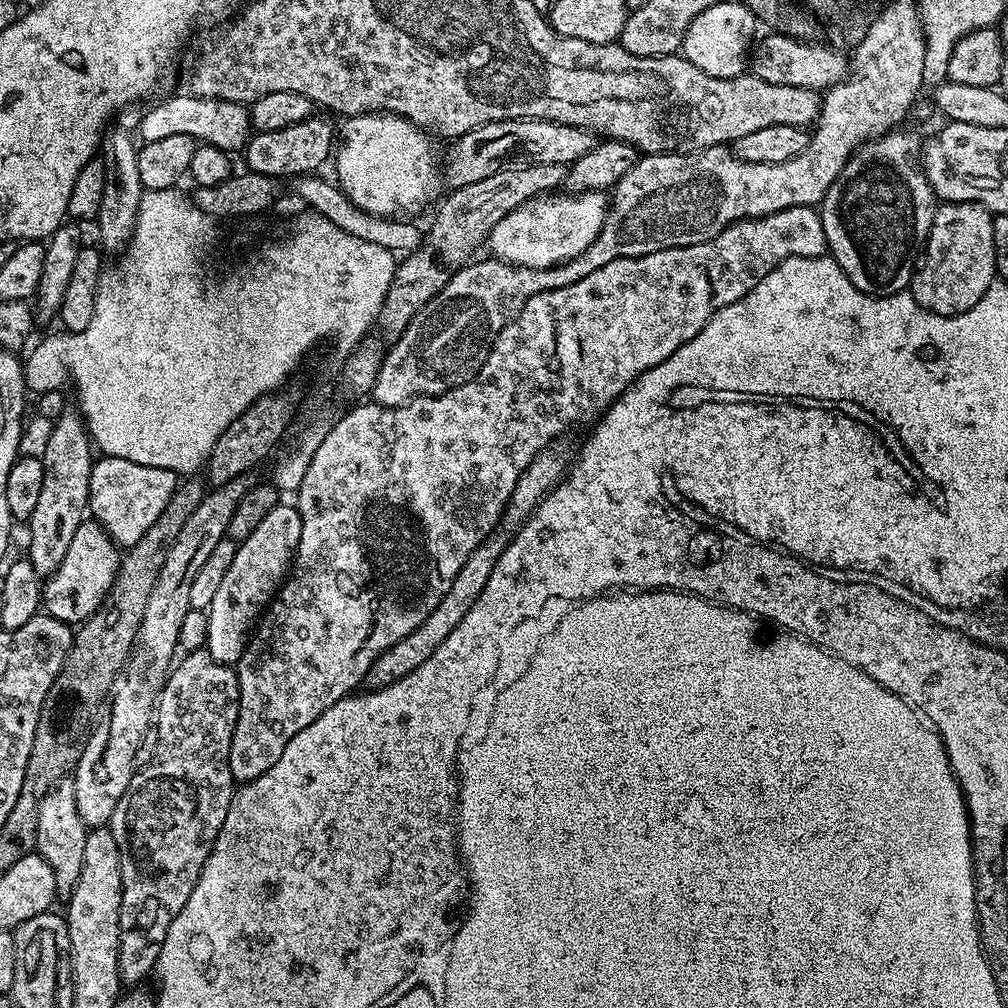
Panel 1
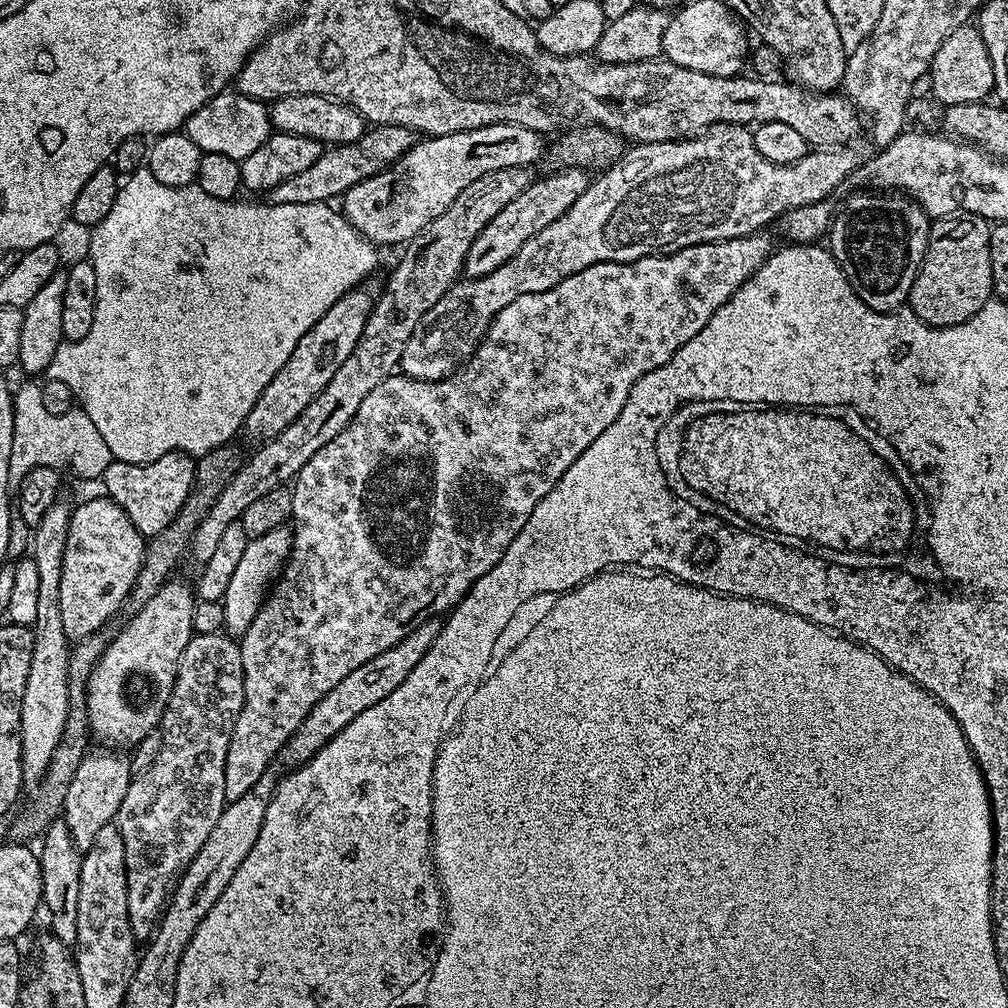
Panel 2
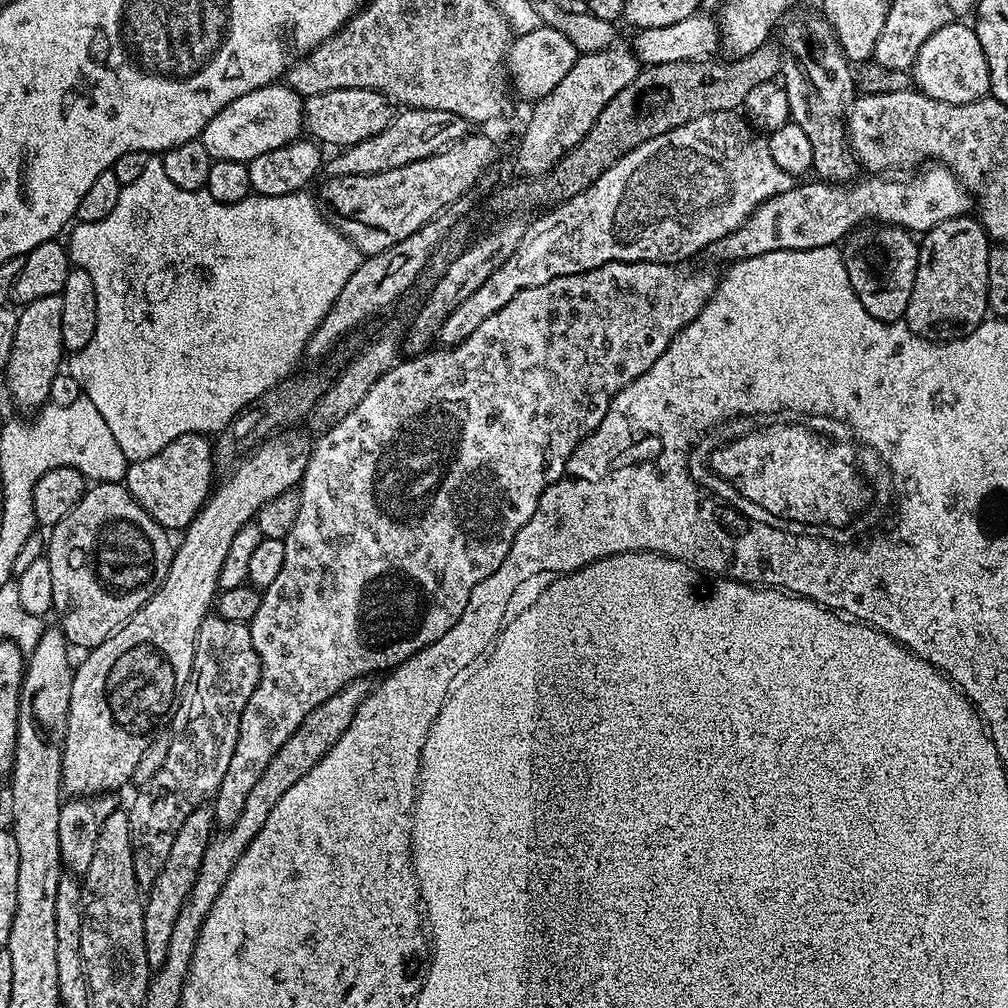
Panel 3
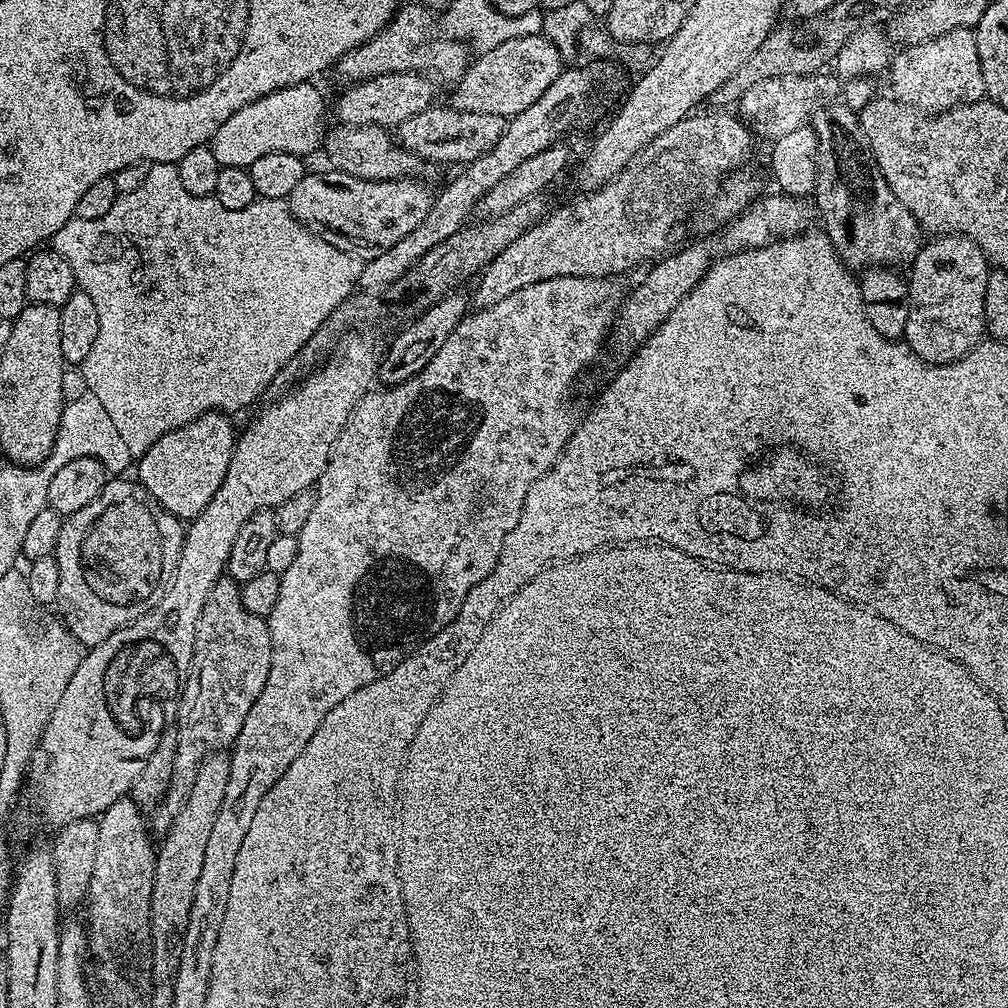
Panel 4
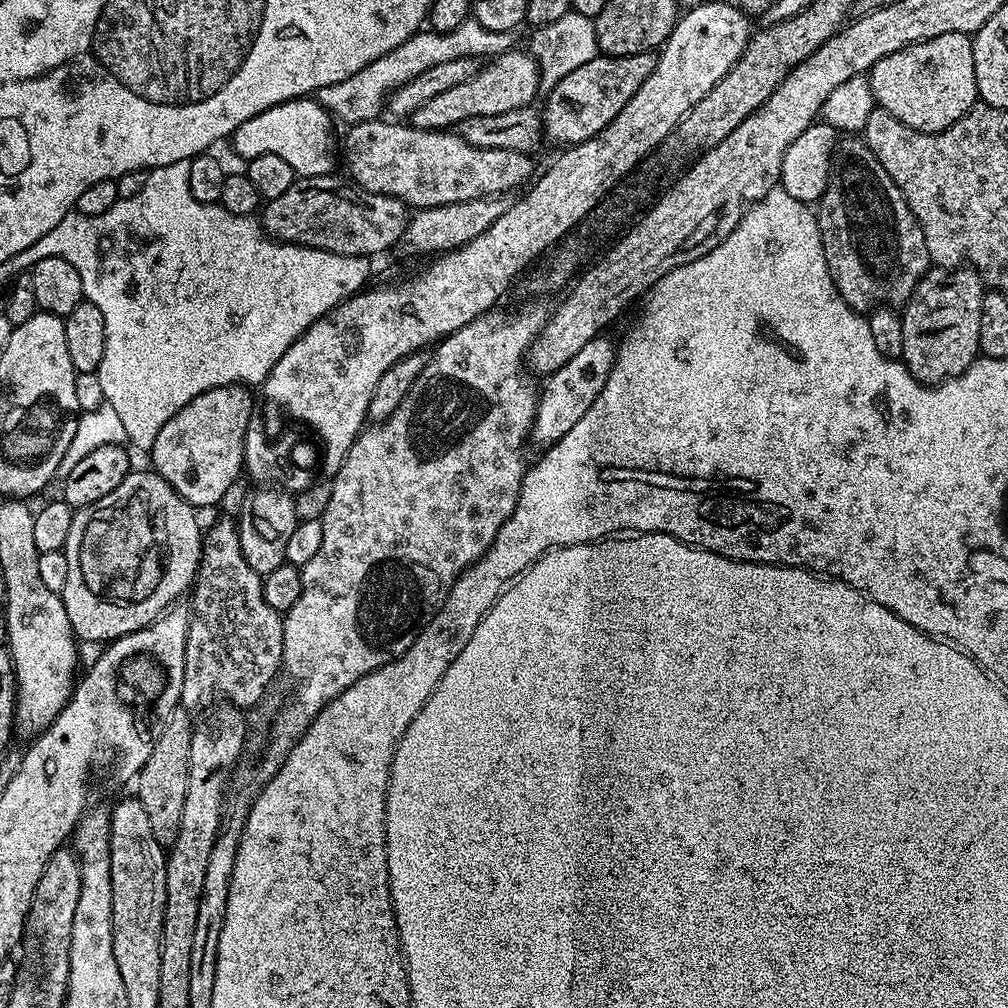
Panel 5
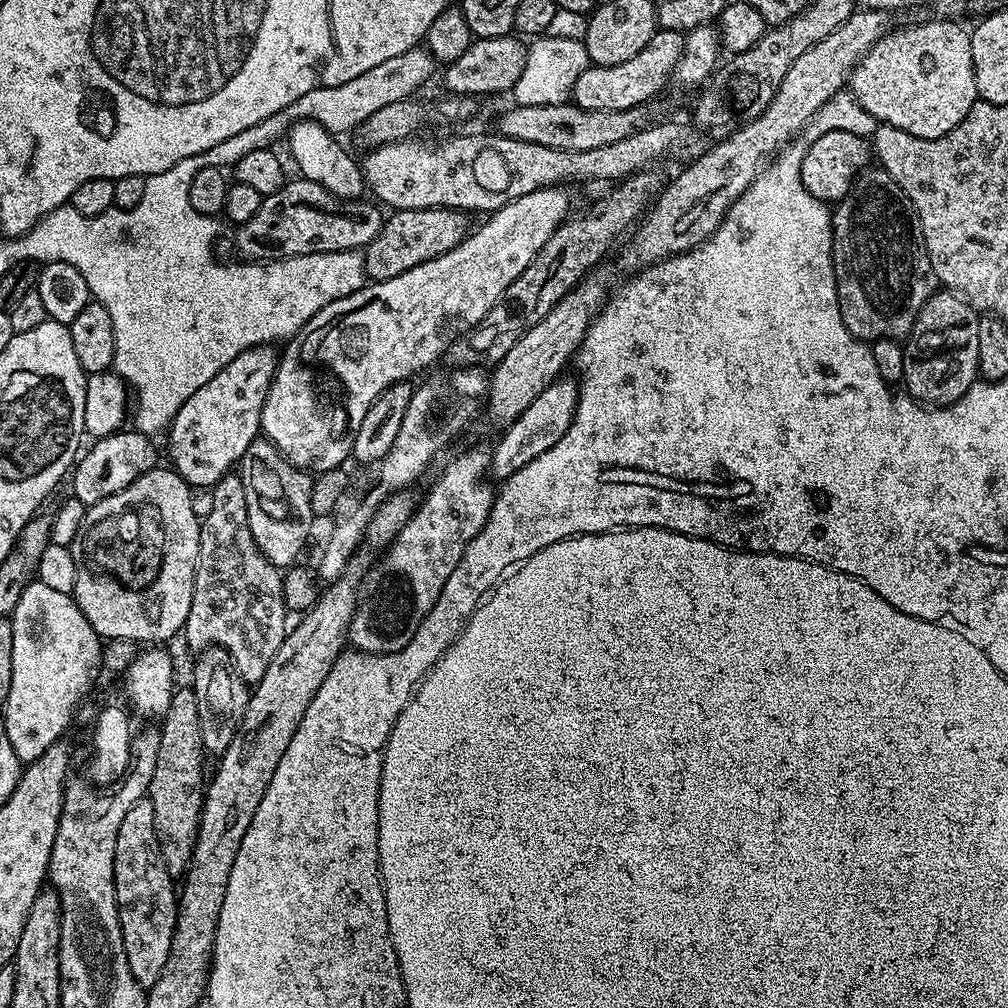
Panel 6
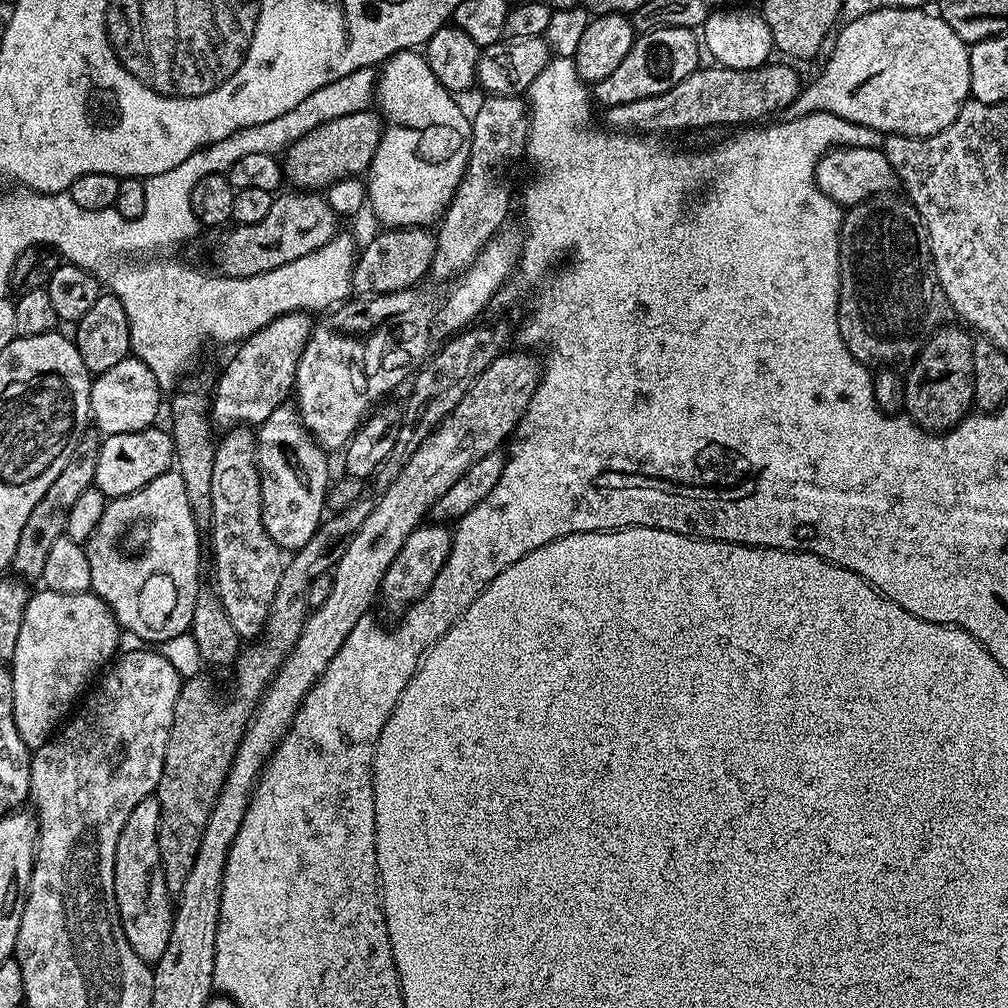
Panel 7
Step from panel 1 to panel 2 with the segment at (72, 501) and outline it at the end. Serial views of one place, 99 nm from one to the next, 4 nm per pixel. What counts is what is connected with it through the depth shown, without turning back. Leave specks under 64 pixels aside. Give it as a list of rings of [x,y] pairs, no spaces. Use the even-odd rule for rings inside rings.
[[[63,502],[51,504],[42,516],[42,522],[34,525],[30,539],[30,558],[38,566],[38,618],[32,637],[30,674],[26,674],[26,694],[22,694],[22,718],[20,741],[22,742],[22,778],[25,785],[35,786],[42,782],[46,766],[55,747],[66,730],[70,706],[68,689],[68,653],[70,641],[62,630],[62,558],[66,554],[66,534],[70,530],[72,508]]]

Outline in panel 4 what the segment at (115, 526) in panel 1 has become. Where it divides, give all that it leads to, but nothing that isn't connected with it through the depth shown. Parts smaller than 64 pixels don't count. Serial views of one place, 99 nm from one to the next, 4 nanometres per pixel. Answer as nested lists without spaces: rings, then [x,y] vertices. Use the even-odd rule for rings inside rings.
[[[215,410],[202,414],[194,418],[194,422],[178,430],[170,430],[170,434],[162,434],[150,450],[138,457],[134,468],[138,482],[161,508],[181,522],[191,522],[195,516],[202,514],[206,502],[218,494],[218,486],[222,486],[226,470],[230,470],[238,432],[232,429],[228,420],[231,419],[225,413]]]

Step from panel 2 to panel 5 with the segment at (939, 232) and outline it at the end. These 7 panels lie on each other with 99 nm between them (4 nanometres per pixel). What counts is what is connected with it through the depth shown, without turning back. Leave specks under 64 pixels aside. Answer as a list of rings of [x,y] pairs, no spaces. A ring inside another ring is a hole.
[[[929,267],[902,308],[902,359],[914,379],[941,384],[961,376],[978,359],[978,322],[985,291],[986,285],[974,268]]]

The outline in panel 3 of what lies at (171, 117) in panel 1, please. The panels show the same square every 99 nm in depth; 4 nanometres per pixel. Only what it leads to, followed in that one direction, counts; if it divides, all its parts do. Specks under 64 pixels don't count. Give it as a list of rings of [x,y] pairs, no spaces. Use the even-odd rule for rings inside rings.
[[[273,82],[258,90],[250,90],[250,94],[242,94],[242,98],[234,98],[234,102],[222,106],[222,110],[210,118],[198,139],[206,146],[213,160],[247,162],[258,158],[258,154],[266,154],[266,150],[278,150],[278,146],[286,146],[304,131],[304,100],[300,93],[288,87],[287,83]]]

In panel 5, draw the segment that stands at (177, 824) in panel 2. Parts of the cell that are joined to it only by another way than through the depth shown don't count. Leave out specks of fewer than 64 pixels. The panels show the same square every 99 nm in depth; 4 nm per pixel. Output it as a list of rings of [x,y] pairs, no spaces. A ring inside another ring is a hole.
[[[235,519],[220,520],[202,536],[200,566],[190,589],[190,615],[184,655],[184,696],[196,700],[207,692],[225,696],[229,705],[249,710],[264,696],[284,662],[284,617],[264,600],[262,577],[246,562],[240,545],[240,530]]]

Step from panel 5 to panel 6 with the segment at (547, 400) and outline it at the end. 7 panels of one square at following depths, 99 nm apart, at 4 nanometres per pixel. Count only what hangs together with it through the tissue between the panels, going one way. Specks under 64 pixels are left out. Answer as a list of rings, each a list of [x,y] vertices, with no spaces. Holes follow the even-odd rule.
[[[557,378],[550,386],[546,386],[546,390],[542,390],[542,394],[538,394],[538,398],[534,398],[534,402],[530,402],[522,414],[518,414],[515,422],[503,429],[504,437],[490,454],[490,476],[493,481],[510,479],[518,470],[522,470],[522,466],[526,466],[526,462],[534,462],[538,454],[546,454],[546,450],[550,450],[550,446],[554,446],[554,442],[558,442],[558,438],[570,430],[578,406],[580,386],[575,379],[564,379]]]

